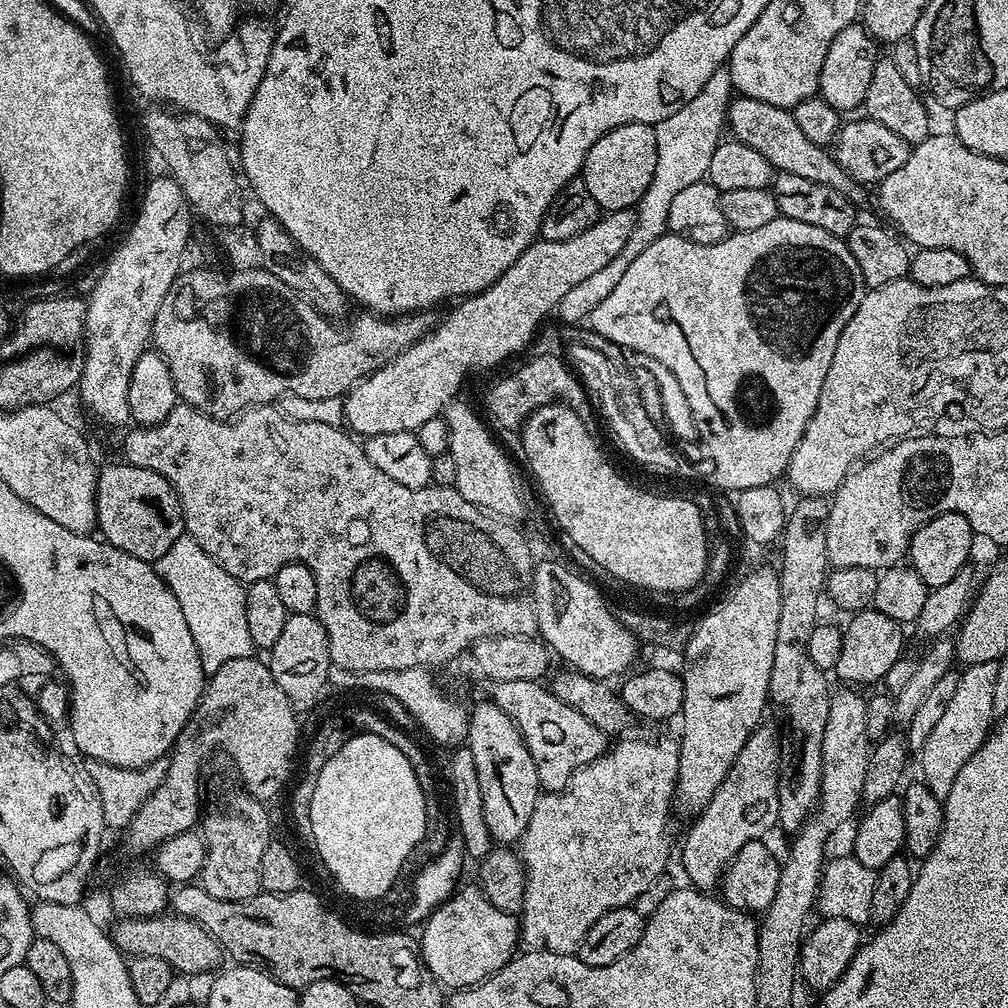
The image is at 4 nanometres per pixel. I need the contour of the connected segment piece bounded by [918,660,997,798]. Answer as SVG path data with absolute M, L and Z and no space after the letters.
M997 661L967 665L960 672L958 690L954 690L954 698L942 713L938 726L934 726L930 738L918 750L920 768L924 771L923 783L927 784L935 796L945 797L950 794L950 786L954 786L954 778L958 778L958 770L966 766L966 762L980 749L994 724L992 715L994 680Z

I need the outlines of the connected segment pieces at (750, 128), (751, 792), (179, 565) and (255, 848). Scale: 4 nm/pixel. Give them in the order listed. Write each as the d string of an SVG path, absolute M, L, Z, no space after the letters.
M737 95L728 105L726 128L735 139L758 150L758 154L762 154L776 172L799 174L809 182L822 182L822 186L838 190L838 194L853 202L860 202L863 198L865 189L846 170L842 170L835 155L825 145L806 138L806 133L800 129L798 122L794 122L789 109L770 106L770 102L758 102L758 98Z
M767 726L756 728L746 746L738 750L734 766L726 774L722 786L710 802L691 821L684 845L680 848L680 864L688 875L687 883L697 890L712 890L719 885L729 862L746 846L746 842L764 840L767 832L778 824L778 786L780 773L780 740Z
M187 534L179 536L162 554L162 558L154 561L156 573L166 582L166 586L178 598L178 606L182 606L182 615L186 618L186 626L190 626L190 634L194 634L194 646L198 646L198 658L202 658L202 666L205 673L211 674L217 672L226 662L234 662L234 658L246 658L253 655L254 649L252 639L250 638L250 629L246 626L246 588L241 581L234 579L194 538Z
M247 791L233 792L233 798L228 799L228 805L222 804L221 807L219 809L212 804L202 820L202 835L208 853L198 880L210 895L219 900L249 900L262 892L256 882L256 870L262 862L260 853L264 853L267 820L264 812L260 811L260 805L252 802Z

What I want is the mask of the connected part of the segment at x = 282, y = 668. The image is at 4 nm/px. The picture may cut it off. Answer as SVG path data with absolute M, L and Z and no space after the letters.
M313 613L306 615L290 614L283 627L282 635L268 652L268 665L271 676L294 698L296 704L316 708L328 686L328 672L331 668L329 642L325 627Z

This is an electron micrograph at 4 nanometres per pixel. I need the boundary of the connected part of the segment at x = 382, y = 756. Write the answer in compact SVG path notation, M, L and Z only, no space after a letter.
M367 734L350 738L350 742L346 742L346 746L342 746L342 750L338 750L338 754L334 754L334 758L326 762L326 766L322 766L322 774L318 774L318 786L314 786L314 798L310 798L310 825L327 875L332 880L336 879L337 886L346 895L353 896L354 899L360 900L359 902L379 901L381 897L388 895L396 877L396 856L404 856L404 848L412 848L412 832L420 832L418 818L420 818L420 792L412 792L412 776L404 764L404 756L400 752L389 750L388 744L380 744L377 736Z

